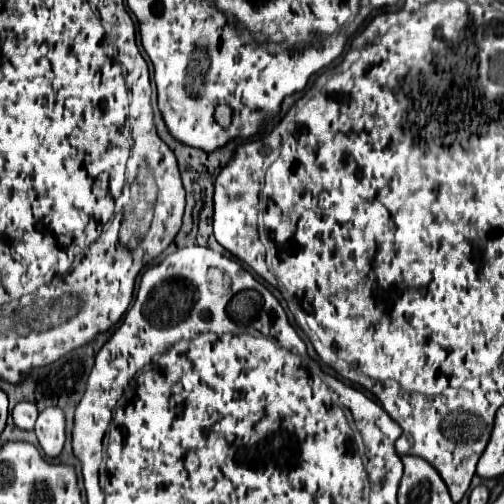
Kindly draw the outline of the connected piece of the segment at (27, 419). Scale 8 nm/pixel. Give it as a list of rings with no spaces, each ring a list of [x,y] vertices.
[[[19,402],[19,404],[13,408],[13,412],[11,412],[15,424],[17,424],[19,428],[23,428],[23,430],[33,430],[35,420],[37,420],[37,414],[39,414],[39,412],[37,412],[37,406],[35,406],[35,404],[29,404],[29,402]]]

